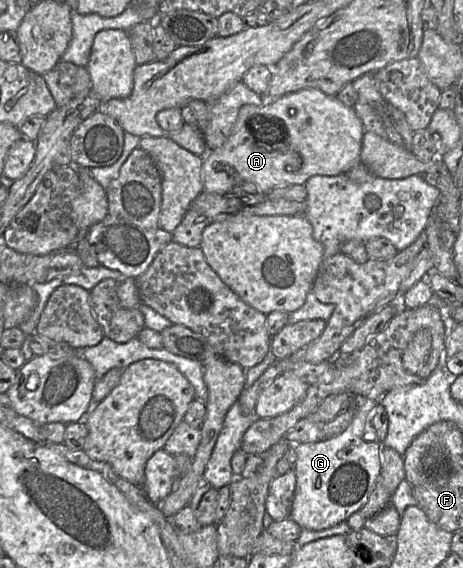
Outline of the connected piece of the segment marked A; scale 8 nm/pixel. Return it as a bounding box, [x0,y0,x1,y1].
[202,88,364,194]

